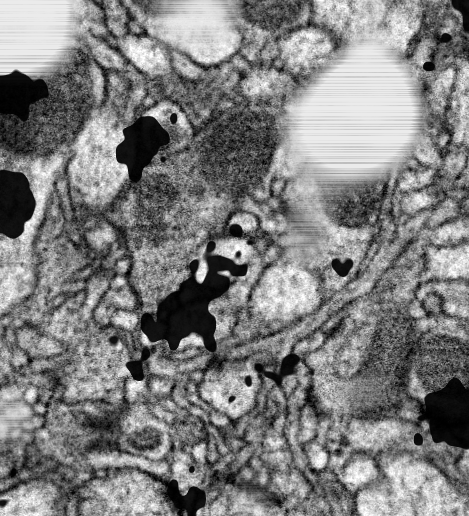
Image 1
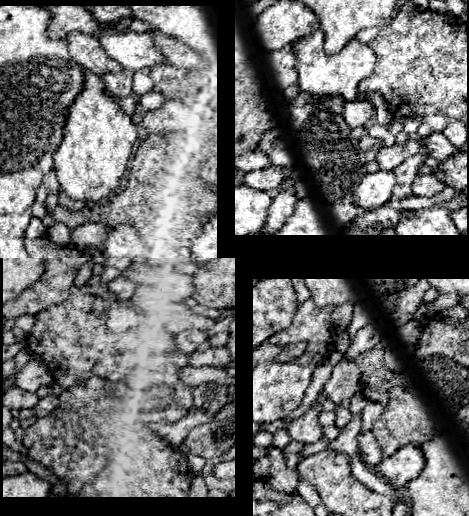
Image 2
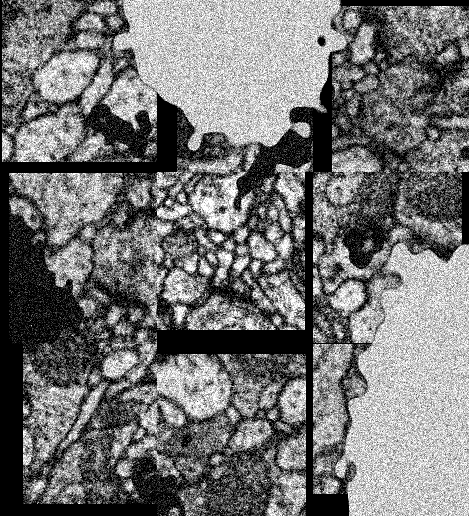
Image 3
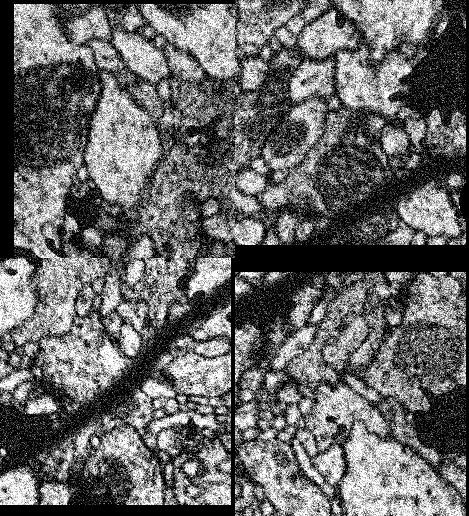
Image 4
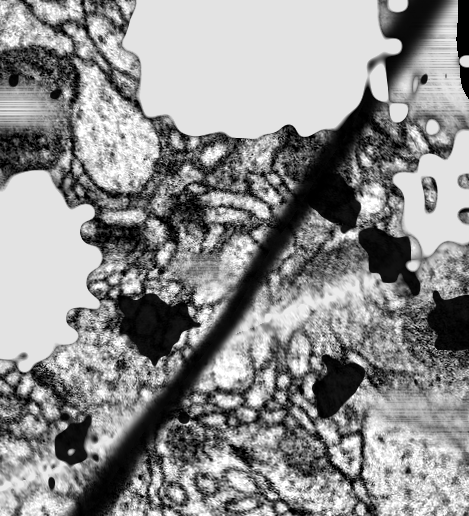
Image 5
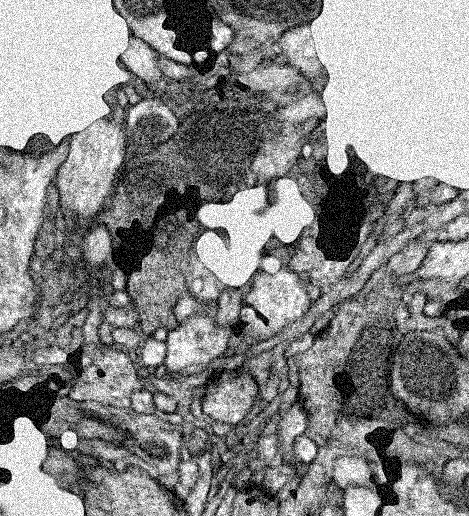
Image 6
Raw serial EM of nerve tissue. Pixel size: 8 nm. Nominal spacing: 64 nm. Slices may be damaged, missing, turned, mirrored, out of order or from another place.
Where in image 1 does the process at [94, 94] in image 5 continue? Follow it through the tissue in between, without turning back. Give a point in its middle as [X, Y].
[104, 155]

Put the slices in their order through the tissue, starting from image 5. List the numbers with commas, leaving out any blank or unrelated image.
5, 4, 2, 3, 1, 6

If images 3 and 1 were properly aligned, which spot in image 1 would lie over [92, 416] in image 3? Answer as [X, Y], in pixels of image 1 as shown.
[382, 256]

